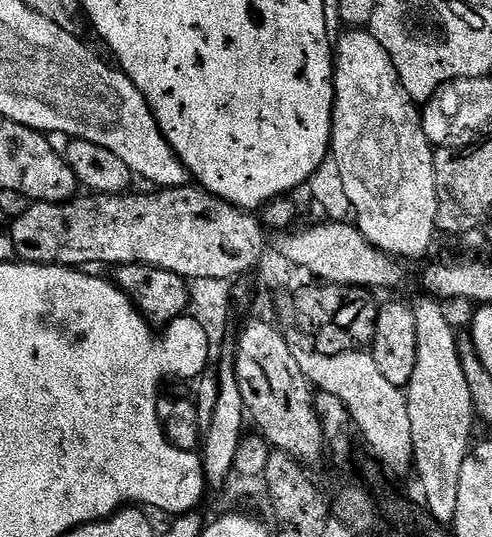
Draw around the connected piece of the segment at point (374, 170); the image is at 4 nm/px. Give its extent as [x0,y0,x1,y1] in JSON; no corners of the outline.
[331,28,439,261]

